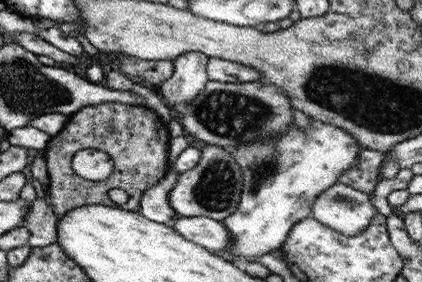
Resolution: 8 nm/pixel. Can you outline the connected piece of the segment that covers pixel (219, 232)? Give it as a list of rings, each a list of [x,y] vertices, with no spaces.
[[[206,216],[176,217],[171,226],[185,236],[185,239],[211,252],[227,251],[232,244],[232,237],[226,225]]]

